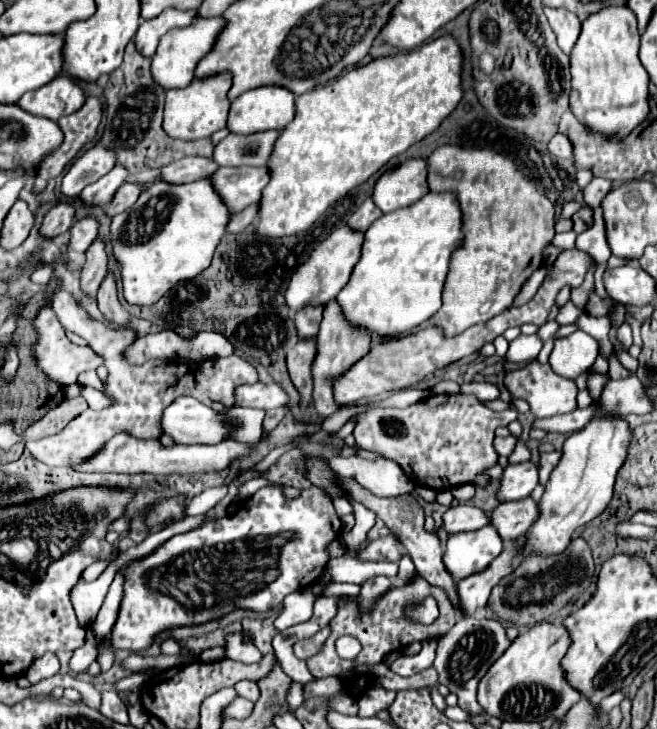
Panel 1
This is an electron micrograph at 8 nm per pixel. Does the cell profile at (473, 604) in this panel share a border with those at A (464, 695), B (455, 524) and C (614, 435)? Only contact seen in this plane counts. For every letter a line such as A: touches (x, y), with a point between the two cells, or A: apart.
A: touches (466, 615)
B: apart
C: touches (520, 550)

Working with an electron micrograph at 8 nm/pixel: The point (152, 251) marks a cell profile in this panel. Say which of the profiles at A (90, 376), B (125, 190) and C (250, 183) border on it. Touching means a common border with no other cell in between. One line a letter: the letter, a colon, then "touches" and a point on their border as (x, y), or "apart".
A: apart
B: touches (129, 206)
C: touches (219, 196)

